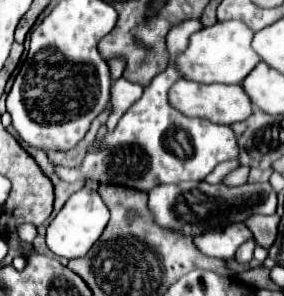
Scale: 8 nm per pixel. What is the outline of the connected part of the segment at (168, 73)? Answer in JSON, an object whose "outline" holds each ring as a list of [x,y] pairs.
{"outline":[[[185,20],[173,26],[167,34],[167,50],[169,50],[169,66],[165,72],[157,74],[151,84],[145,88],[143,96],[123,114],[117,128],[107,132],[101,140],[89,146],[83,164],[77,168],[57,166],[55,172],[65,182],[83,182],[89,180],[97,184],[115,184],[127,186],[133,190],[149,192],[159,184],[179,184],[179,182],[201,182],[205,176],[225,160],[239,158],[239,146],[231,126],[213,124],[209,120],[199,120],[181,114],[173,106],[169,106],[169,90],[181,80],[181,70],[177,68],[177,56],[185,52],[189,38],[193,32],[201,30],[199,20]]]}

